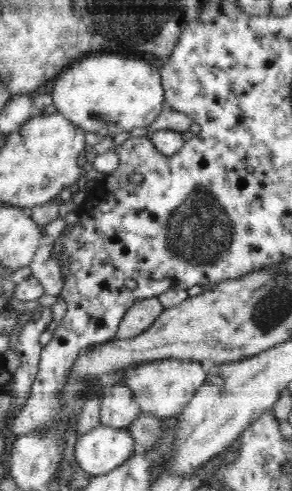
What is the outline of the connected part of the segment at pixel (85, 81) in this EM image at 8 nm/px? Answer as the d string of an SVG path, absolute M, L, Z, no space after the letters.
M118 54L90 56L66 68L52 82L53 104L69 122L85 132L121 137L134 127L147 127L167 108L160 67Z

